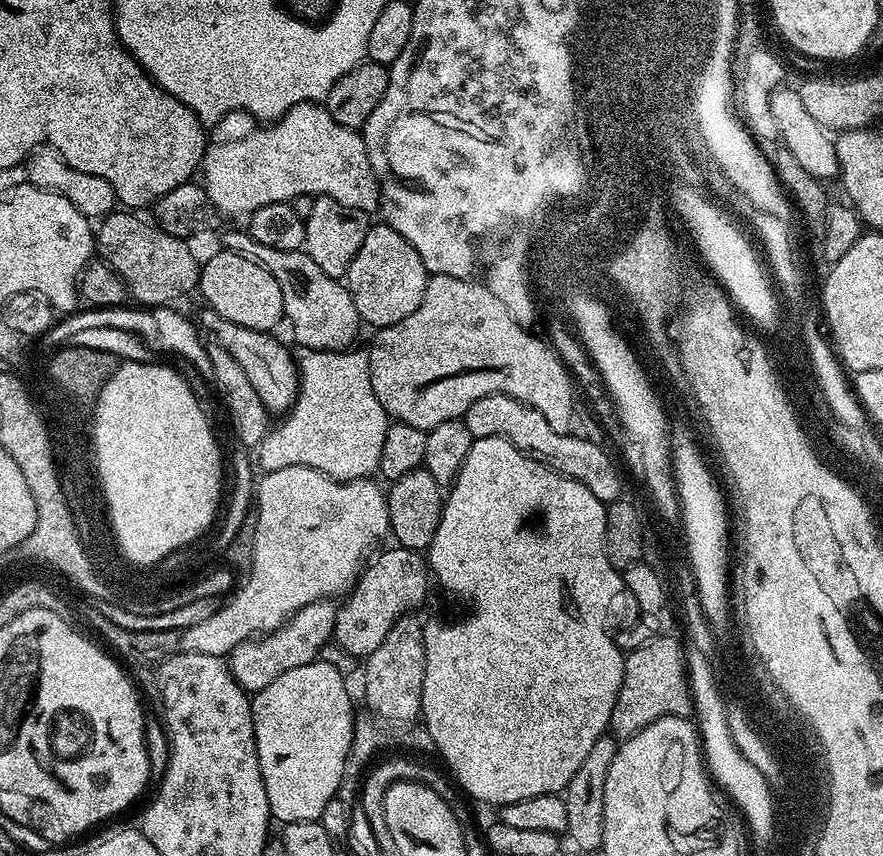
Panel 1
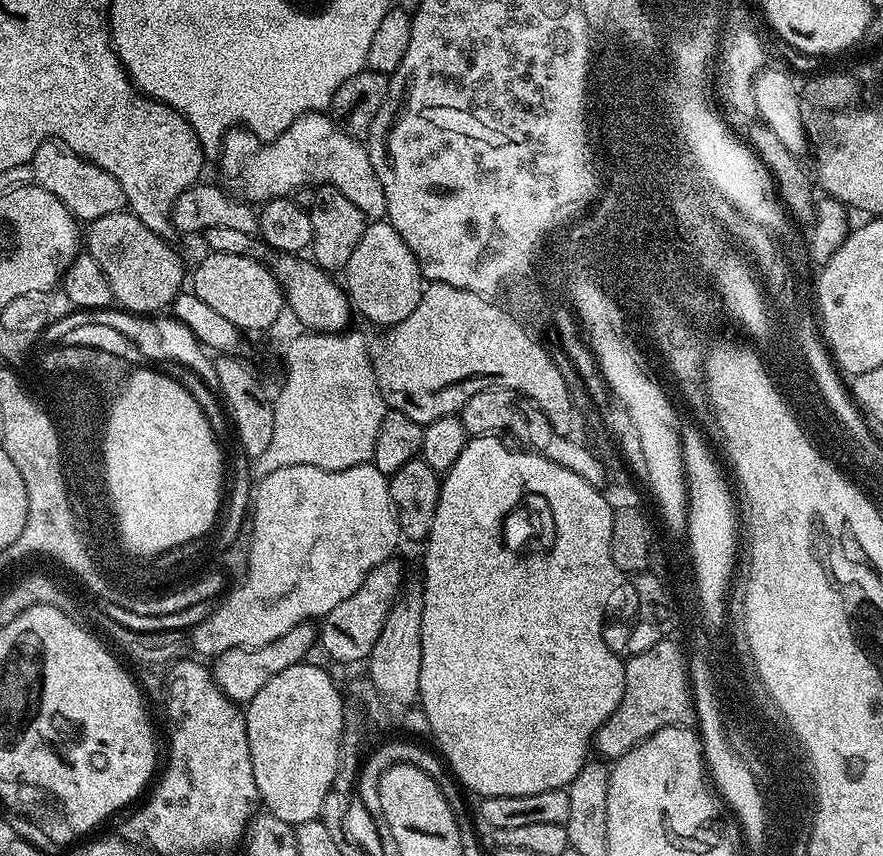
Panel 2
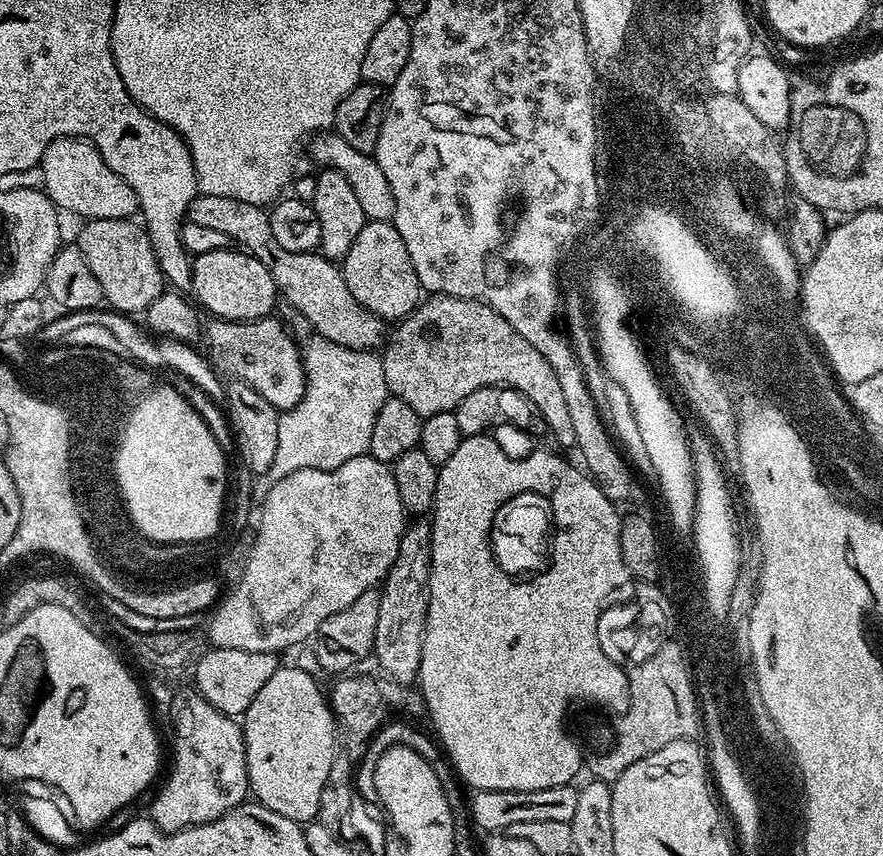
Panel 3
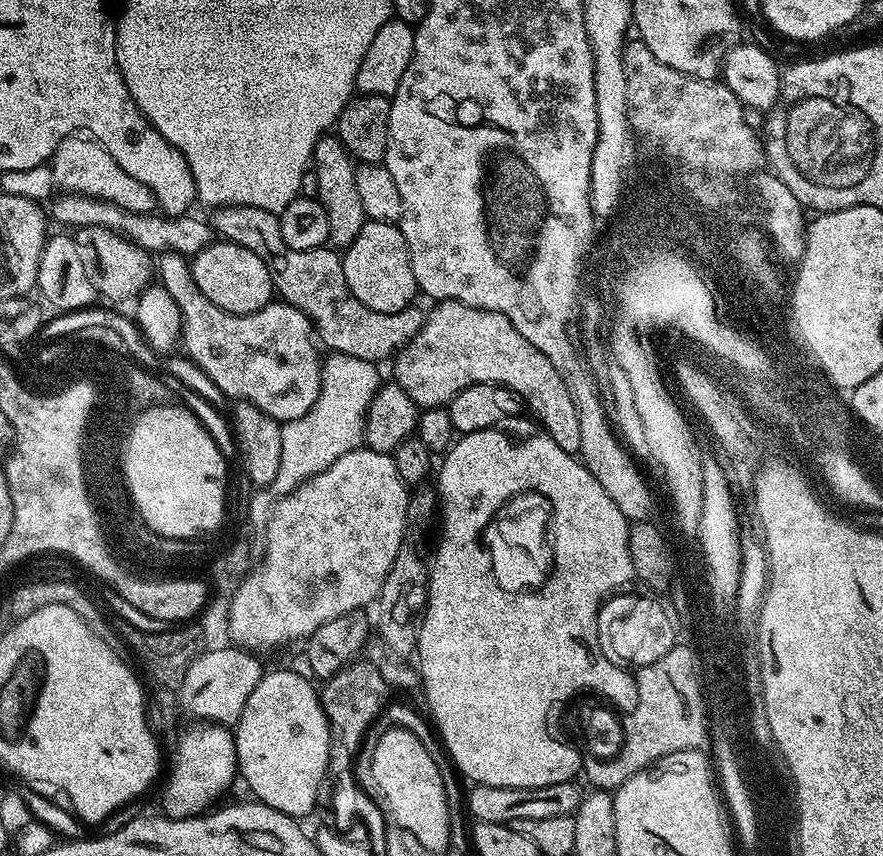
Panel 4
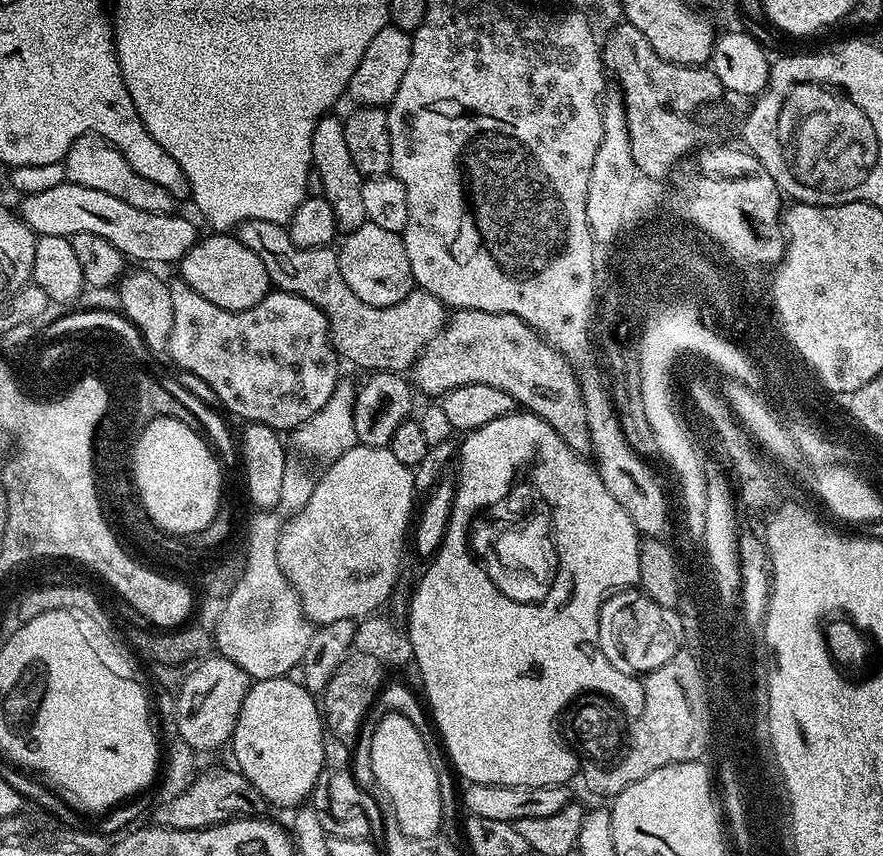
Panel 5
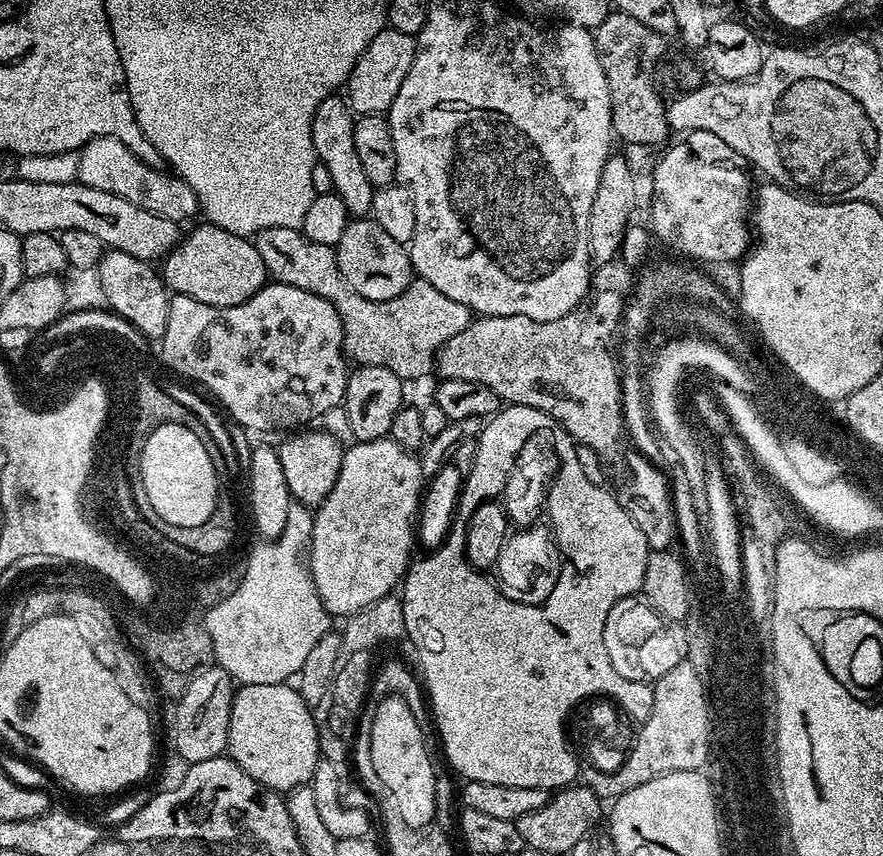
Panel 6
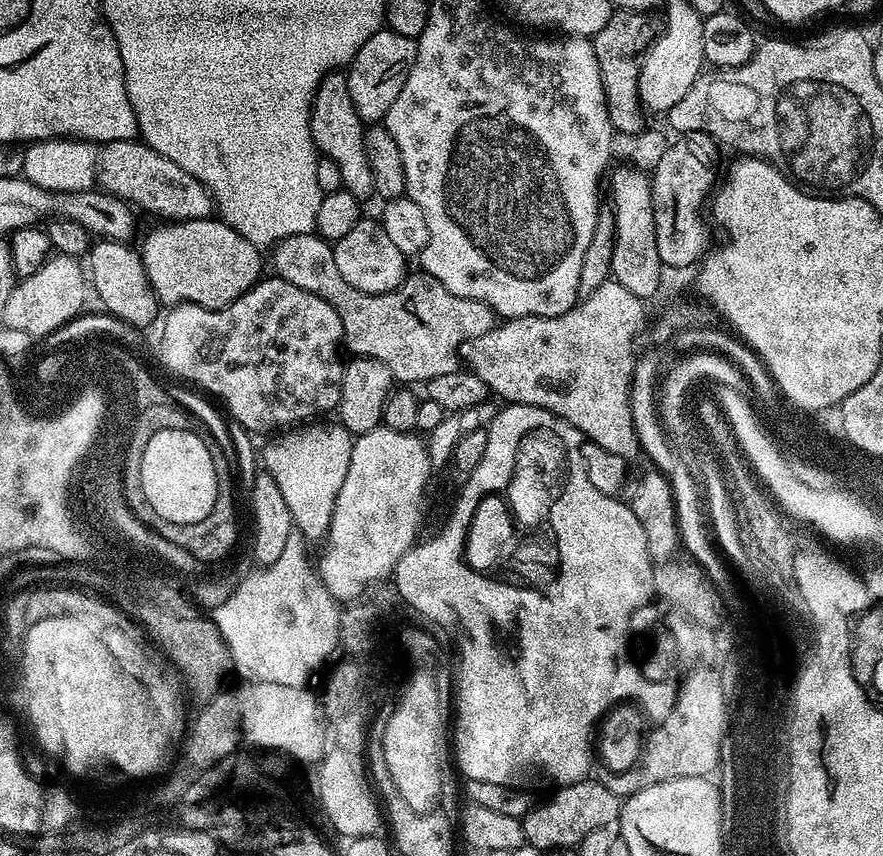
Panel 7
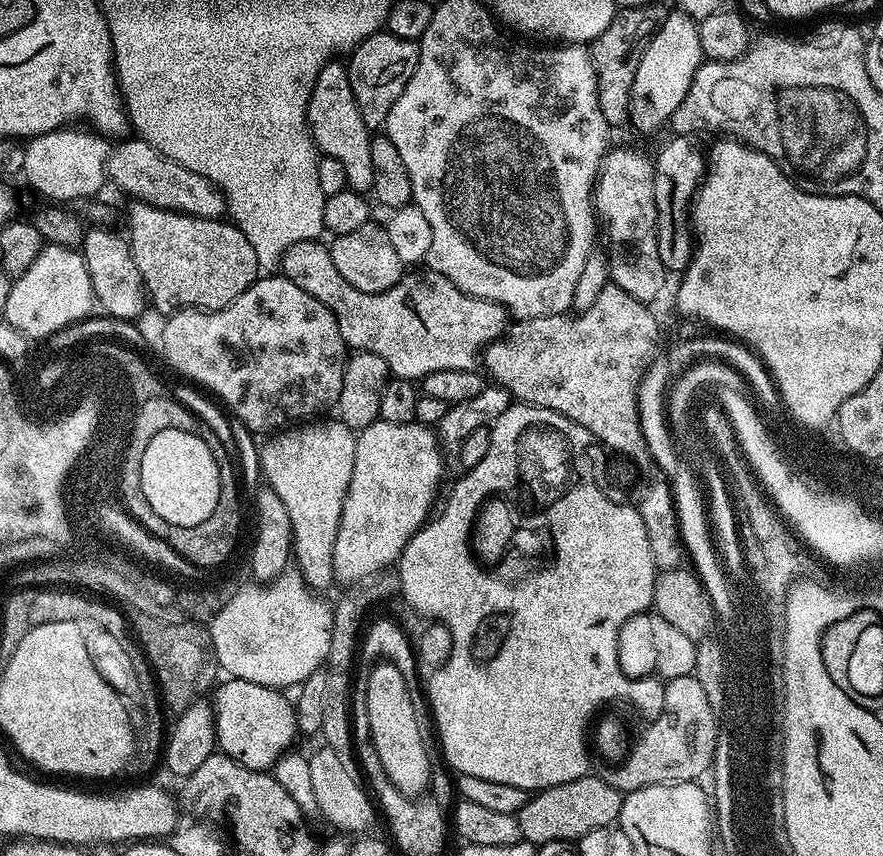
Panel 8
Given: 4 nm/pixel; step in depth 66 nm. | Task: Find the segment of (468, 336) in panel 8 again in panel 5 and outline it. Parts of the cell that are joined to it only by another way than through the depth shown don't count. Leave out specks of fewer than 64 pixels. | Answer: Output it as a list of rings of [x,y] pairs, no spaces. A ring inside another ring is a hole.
[[[247,220],[242,222],[234,232],[236,239],[242,242],[242,246],[250,246],[258,258],[262,258],[262,266],[266,266],[266,274],[269,281],[279,291],[289,292],[298,298],[306,298],[322,310],[328,319],[328,329],[332,332],[332,348],[336,351],[341,361],[349,360],[356,368],[368,368],[369,373],[374,372],[399,372],[407,373],[416,359],[424,352],[424,347],[441,332],[446,323],[446,305],[434,294],[423,290],[413,290],[406,294],[402,302],[394,306],[370,306],[346,286],[346,278],[342,278],[340,258],[335,247],[327,248],[303,248],[294,246],[287,227],[274,222],[262,222],[261,220]]]

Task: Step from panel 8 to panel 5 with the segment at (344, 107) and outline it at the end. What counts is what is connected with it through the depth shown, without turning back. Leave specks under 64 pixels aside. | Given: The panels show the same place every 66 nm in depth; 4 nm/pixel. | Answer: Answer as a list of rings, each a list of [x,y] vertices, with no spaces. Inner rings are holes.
[[[326,115],[314,126],[312,166],[322,178],[322,195],[334,210],[337,229],[344,234],[358,230],[358,226],[366,222],[366,206],[362,206],[362,186],[365,177],[361,176],[358,166],[354,166],[354,158],[350,158],[350,150],[346,146],[344,121],[339,115]]]

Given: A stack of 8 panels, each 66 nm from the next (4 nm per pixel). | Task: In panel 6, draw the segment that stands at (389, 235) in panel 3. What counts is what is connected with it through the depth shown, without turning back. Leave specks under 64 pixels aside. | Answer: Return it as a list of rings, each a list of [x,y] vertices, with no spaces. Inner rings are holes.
[[[371,218],[349,219],[346,230],[342,230],[342,238],[334,247],[338,258],[338,270],[342,270],[342,278],[353,290],[362,294],[362,298],[370,298],[374,302],[398,298],[398,294],[402,294],[414,279],[412,260],[408,257],[407,247],[394,242],[394,238],[390,238],[390,234],[386,234],[386,230],[382,230],[382,226],[378,226]]]

